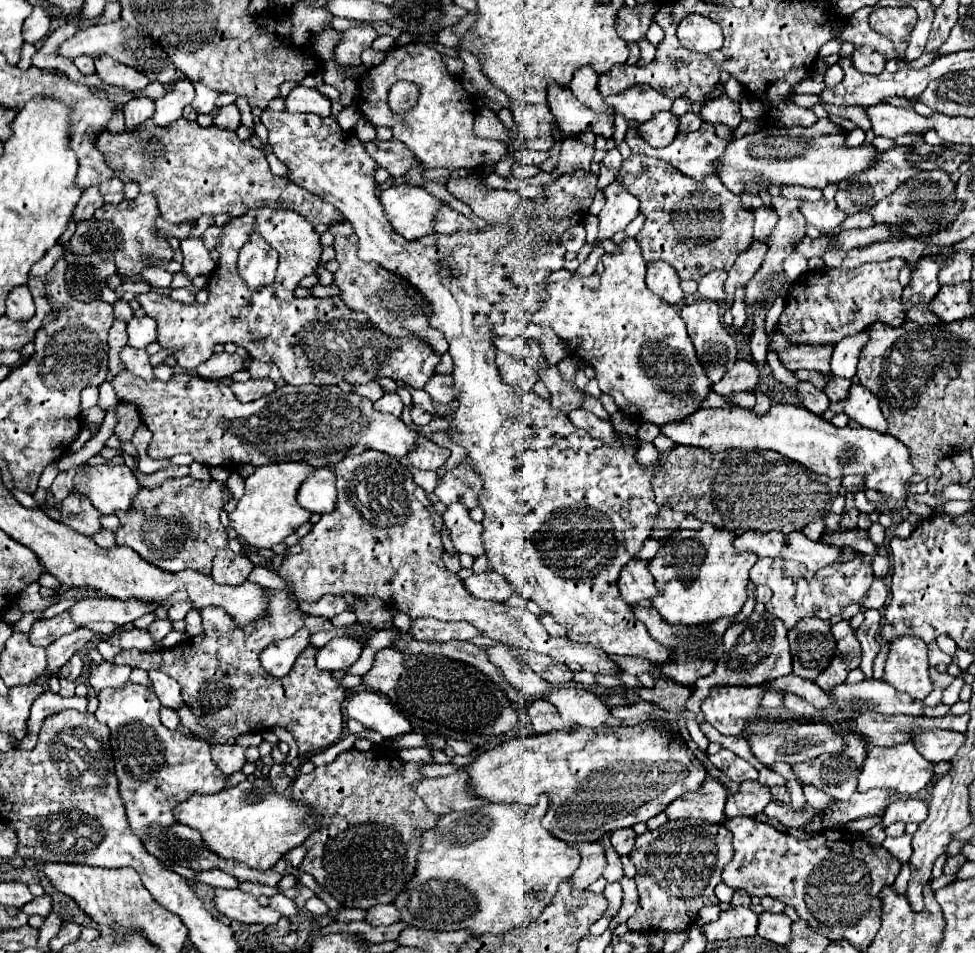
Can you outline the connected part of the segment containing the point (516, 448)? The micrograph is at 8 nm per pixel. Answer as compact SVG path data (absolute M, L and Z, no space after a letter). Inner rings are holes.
M268 110L262 112L262 124L270 132L268 142L274 148L276 158L288 166L286 180L338 208L354 226L358 236L358 256L406 278L428 302L430 326L444 332L450 344L448 352L454 360L454 386L460 390L460 406L456 414L452 414L452 428L456 430L452 440L468 450L468 456L474 460L474 470L484 478L484 492L480 496L480 508L484 510L482 540L492 570L510 582L516 596L526 596L544 612L552 614L556 622L564 624L568 640L592 644L602 648L606 654L638 656L656 664L670 662L672 650L650 638L646 626L634 618L632 606L622 600L616 586L622 566L630 562L642 548L644 540L650 538L658 516L654 490L650 486L652 476L634 456L638 450L636 432L640 422L630 414L616 412L612 416L612 424L622 436L616 442L606 444L592 438L588 432L578 430L568 416L556 410L548 400L534 392L524 392L518 386L506 384L494 364L492 338L504 336L506 332L524 332L524 328L532 322L532 314L546 302L548 276L564 268L566 248L562 246L562 234L570 226L582 222L584 214L588 214L594 194L598 192L596 174L582 170L562 174L552 184L544 186L546 204L526 198L526 206L522 206L516 214L516 220L534 220L524 222L530 228L526 238L512 240L512 228L508 224L496 224L472 232L432 232L424 238L408 242L390 230L390 224L384 218L376 196L378 184L374 180L378 164L374 158L370 158L364 142L358 140L354 130L342 130L334 118ZM538 232L544 232L544 244L540 246L536 242ZM550 232L558 236L552 240Z

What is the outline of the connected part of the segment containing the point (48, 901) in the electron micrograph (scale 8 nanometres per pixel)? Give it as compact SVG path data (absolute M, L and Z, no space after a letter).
M42 894L42 896L36 896L32 902L28 902L24 906L26 914L40 914L40 916L48 916L50 910L52 910L52 898L48 894Z

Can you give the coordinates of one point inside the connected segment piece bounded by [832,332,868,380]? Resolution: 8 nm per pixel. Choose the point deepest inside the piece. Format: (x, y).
(845, 357)

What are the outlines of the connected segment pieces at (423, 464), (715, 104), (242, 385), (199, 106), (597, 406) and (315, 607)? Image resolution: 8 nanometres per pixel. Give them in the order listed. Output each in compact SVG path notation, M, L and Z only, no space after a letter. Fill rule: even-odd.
M428 440L428 442L424 442L424 446L418 446L416 450L412 450L412 454L408 454L408 460L418 470L438 472L444 466L444 462L448 460L448 456L450 456L448 448L436 446L432 440Z
M726 94L714 98L714 100L708 100L702 108L700 108L700 118L704 122L710 122L710 124L726 124L730 128L738 128L738 124L742 122L742 116L740 116L740 106L736 102L732 102Z
M248 380L248 382L232 382L232 392L240 402L252 402L258 400L262 396L268 396L270 392L274 392L276 386L272 386L272 382L264 380Z
M196 82L194 88L196 88L196 98L192 100L194 110L200 112L200 114L212 112L214 110L214 100L218 98L218 92L208 88L208 86L204 86L204 84L200 84L200 82Z
M586 394L586 400L584 400L584 406L582 408L586 408L588 412L594 412L596 416L600 416L604 420L610 419L610 414L604 410L604 406L600 404L600 400L592 400L588 394Z
M332 594L320 598L320 600L314 602L314 604L310 604L310 602L300 602L300 600L296 600L296 602L298 602L300 610L304 610L306 614L324 616L324 618L332 618L332 616L336 616L336 614L340 614L340 612L344 612L344 610L348 608L348 604L346 604L346 600L344 600L342 596L332 596Z

